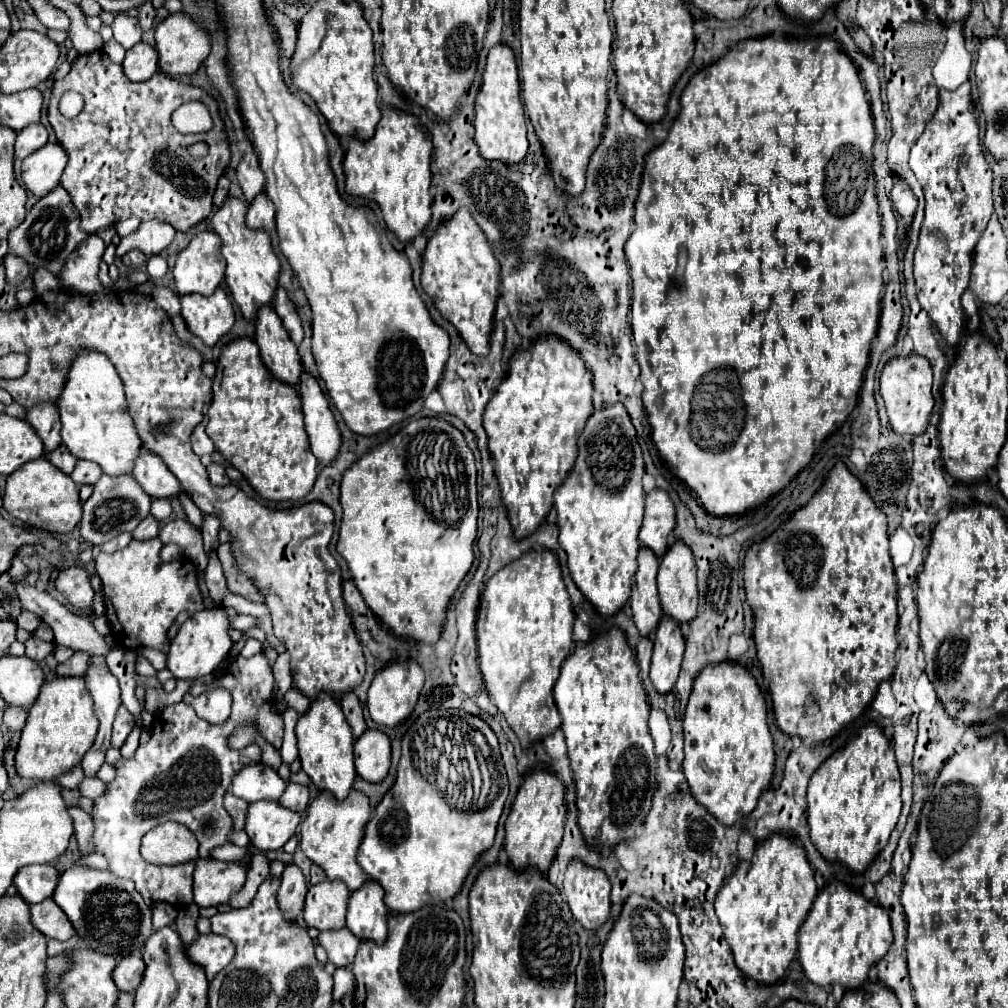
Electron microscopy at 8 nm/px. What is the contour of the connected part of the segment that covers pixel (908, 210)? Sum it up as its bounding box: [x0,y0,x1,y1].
[890,180,916,224]

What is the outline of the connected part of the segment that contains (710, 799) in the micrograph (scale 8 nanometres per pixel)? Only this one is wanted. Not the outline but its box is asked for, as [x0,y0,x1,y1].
[684,662,774,826]

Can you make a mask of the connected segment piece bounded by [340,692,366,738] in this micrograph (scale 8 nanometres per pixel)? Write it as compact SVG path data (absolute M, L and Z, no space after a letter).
M346 692L346 694L340 698L340 706L342 706L342 710L344 710L346 720L348 720L350 726L352 726L354 738L360 738L360 734L366 732L366 722L364 722L364 714L362 714L358 696L356 696L354 692Z

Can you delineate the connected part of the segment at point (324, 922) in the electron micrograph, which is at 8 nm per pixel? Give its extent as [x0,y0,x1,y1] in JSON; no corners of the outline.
[302,880,350,930]

